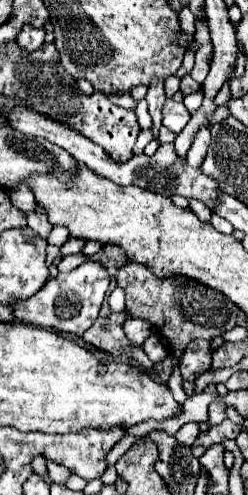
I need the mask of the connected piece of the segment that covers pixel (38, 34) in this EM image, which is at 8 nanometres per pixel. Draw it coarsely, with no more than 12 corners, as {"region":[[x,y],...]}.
{"region":[[23,28],[17,42],[25,50],[37,50],[45,42],[43,28]]}

